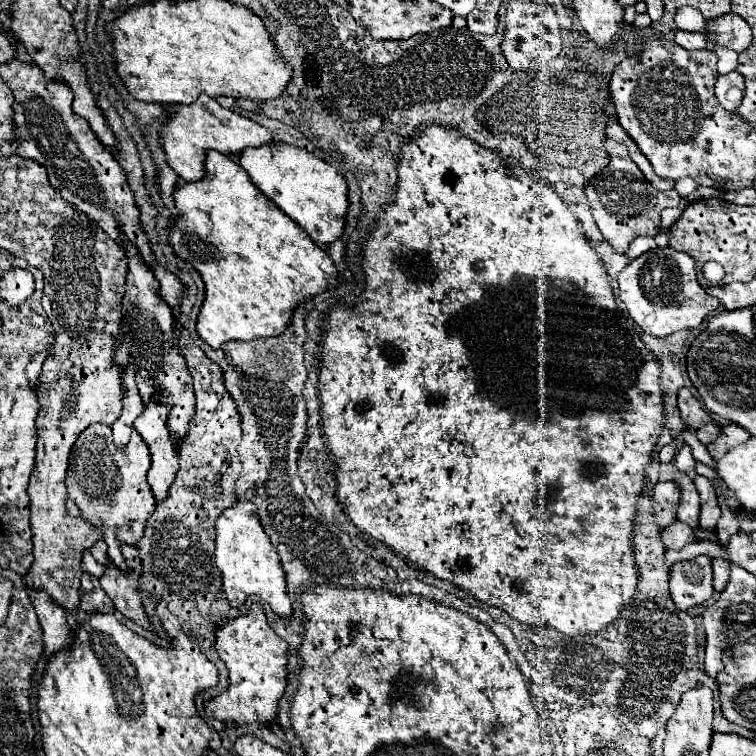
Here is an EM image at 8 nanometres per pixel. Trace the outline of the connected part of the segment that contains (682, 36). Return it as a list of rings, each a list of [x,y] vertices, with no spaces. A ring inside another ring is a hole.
[[[675,31],[675,41],[685,49],[705,49],[707,47],[707,39],[705,39],[703,33]]]

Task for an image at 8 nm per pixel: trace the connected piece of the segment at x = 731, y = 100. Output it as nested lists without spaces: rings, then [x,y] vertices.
[[[737,71],[717,77],[715,95],[717,95],[719,103],[721,103],[727,111],[735,111],[735,109],[741,105],[743,93],[745,93],[745,81],[743,81],[743,77],[741,77]]]

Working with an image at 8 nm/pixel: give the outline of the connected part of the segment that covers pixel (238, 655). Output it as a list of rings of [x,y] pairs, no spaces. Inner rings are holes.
[[[261,605],[253,607],[247,615],[221,625],[217,631],[215,649],[229,669],[231,685],[225,693],[205,703],[205,713],[211,719],[235,721],[237,725],[261,723],[271,727],[277,723],[279,699],[287,687],[287,641],[281,639],[265,619]]]

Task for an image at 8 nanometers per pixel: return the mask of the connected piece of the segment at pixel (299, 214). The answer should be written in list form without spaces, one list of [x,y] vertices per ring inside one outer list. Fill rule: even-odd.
[[[287,143],[245,149],[237,155],[237,163],[249,173],[253,183],[273,199],[273,203],[277,201],[277,205],[307,231],[315,243],[331,245],[343,235],[349,211],[349,187],[339,169],[309,151]]]

